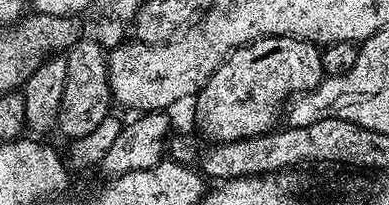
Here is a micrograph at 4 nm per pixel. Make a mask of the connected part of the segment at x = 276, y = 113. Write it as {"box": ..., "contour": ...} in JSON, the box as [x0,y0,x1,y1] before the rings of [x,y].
{"box":[194,37,324,143],"contour":[[[260,37],[258,41],[250,41],[249,44],[233,50],[219,64],[217,71],[213,71],[205,87],[199,90],[194,98],[195,125],[211,143],[249,139],[262,133],[270,133],[280,124],[281,106],[284,102],[300,93],[315,89],[323,82],[324,76],[323,55],[320,46],[315,42],[303,41],[300,37]]]}

